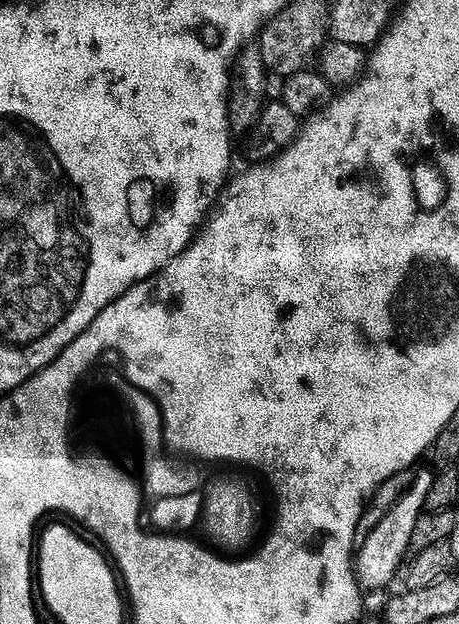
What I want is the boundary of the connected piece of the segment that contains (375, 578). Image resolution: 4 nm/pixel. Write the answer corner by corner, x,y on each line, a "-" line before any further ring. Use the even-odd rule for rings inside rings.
417,468
413,472
410,482
406,484
405,489
388,511
384,513
384,517
380,517
380,521
376,521
376,529
372,529
372,533
368,533
368,537
364,537
357,544
356,562
353,564
353,569
358,585
363,589
387,588
393,579
395,582
396,576
411,550
412,528
424,513
428,488
432,485
435,476
433,470
419,469

